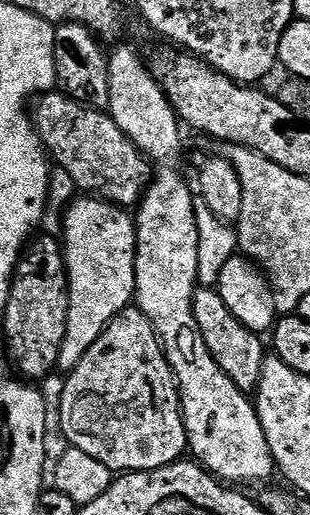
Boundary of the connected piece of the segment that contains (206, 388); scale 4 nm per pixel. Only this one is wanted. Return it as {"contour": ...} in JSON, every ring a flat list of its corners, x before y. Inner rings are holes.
{"contour":[[123,45,115,46,108,55,110,60,110,68,108,69,108,77,110,78,108,81,108,101,110,102,110,106,108,108,108,113,114,118,116,125,120,125,122,132,142,150,143,155,150,160,151,164,156,165,156,170,153,172,150,180,150,188,147,189,145,195,142,196,141,204,136,211,138,249,136,251,136,285,134,286,133,302,144,312,144,314,146,314,148,321,152,321,152,325,157,329,158,337,162,340,162,345,166,353,166,360,170,362,170,368,174,371,174,378,177,382,182,401,182,419,186,423,186,441,189,454,193,456,201,466,205,467,211,475,217,477,219,480,225,481,227,484,242,485,238,483,258,483,261,479,268,478,270,474,273,476,276,471,274,458,268,449,268,441,264,437,264,429,258,420,258,412,255,411,254,404,248,398,247,392,241,391,235,383,228,381,228,377,222,372,220,365,216,365,212,353,208,353,208,345,204,345,204,337,200,333,200,325,196,323,196,317,194,316,194,293,199,290,198,266,200,265,200,233,198,232,198,226,196,225,195,192,190,192,190,187,186,184,185,177,178,172,177,167,178,154,182,151,182,131,184,132,184,127,178,118,178,114,172,109,170,99,162,92,161,85,156,82,154,74,150,72,147,60,145,58,142,60,132,48,122,46]]}

